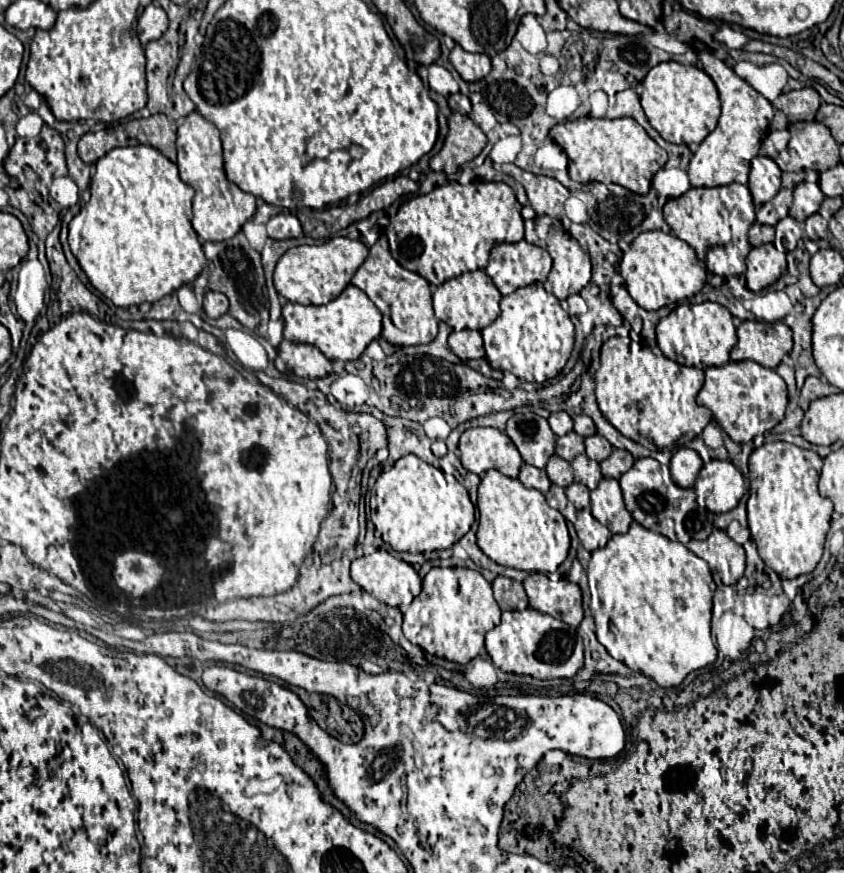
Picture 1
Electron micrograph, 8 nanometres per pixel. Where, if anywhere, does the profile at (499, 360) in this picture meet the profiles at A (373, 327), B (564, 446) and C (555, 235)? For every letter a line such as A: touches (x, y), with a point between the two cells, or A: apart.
A: apart
B: apart
C: touches (552, 294)

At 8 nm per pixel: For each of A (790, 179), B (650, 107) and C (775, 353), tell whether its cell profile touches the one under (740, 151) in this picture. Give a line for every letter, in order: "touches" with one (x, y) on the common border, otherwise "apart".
A: apart
B: touches (718, 98)
C: apart

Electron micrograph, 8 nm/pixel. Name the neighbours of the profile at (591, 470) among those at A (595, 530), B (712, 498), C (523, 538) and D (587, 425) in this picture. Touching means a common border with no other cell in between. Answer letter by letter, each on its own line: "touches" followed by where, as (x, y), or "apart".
A: apart
B: apart
C: apart
D: apart

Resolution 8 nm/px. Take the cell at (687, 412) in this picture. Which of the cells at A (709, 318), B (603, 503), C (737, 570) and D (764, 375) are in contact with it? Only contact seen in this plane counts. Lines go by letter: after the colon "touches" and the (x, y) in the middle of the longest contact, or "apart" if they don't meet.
A: touches (669, 359)
B: apart
C: apart
D: touches (700, 403)

